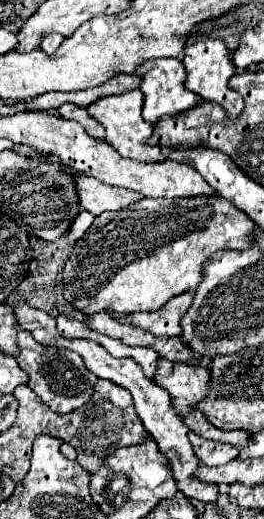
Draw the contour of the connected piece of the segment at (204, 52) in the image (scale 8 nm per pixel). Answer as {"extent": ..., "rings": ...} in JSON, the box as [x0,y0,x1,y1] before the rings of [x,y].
{"extent":[184,38,244,120],"rings":[[[198,38],[198,40],[190,40],[184,48],[184,68],[186,68],[186,82],[184,86],[190,90],[190,92],[196,92],[198,96],[202,96],[204,100],[208,102],[214,102],[218,106],[224,108],[228,120],[234,120],[238,118],[238,114],[242,112],[244,108],[244,102],[240,98],[238,92],[234,92],[232,88],[228,88],[228,80],[234,76],[236,68],[232,64],[232,58],[230,58],[230,52],[226,50],[226,44],[222,40],[216,40],[216,38]]]}

